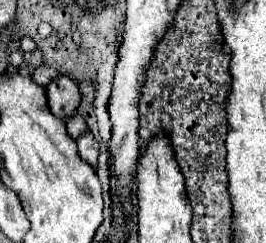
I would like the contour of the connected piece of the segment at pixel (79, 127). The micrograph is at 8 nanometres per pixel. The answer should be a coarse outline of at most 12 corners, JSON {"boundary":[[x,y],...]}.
{"boundary":[[79,114],[67,118],[67,132],[73,140],[87,132]]}

